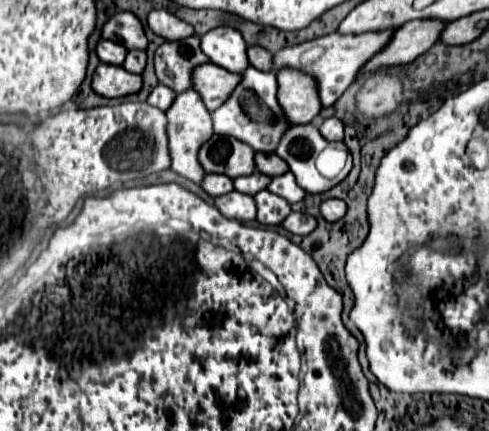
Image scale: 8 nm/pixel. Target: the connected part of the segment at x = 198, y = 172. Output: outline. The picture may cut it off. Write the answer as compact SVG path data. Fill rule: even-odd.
M185 90L181 94L175 96L173 104L165 110L167 116L167 136L169 136L169 154L171 154L171 170L193 180L195 184L199 184L205 176L205 170L201 168L199 160L197 160L197 150L203 142L207 142L207 138L211 138L213 128L211 128L211 116L207 112L207 108L203 106L199 94L195 90Z

